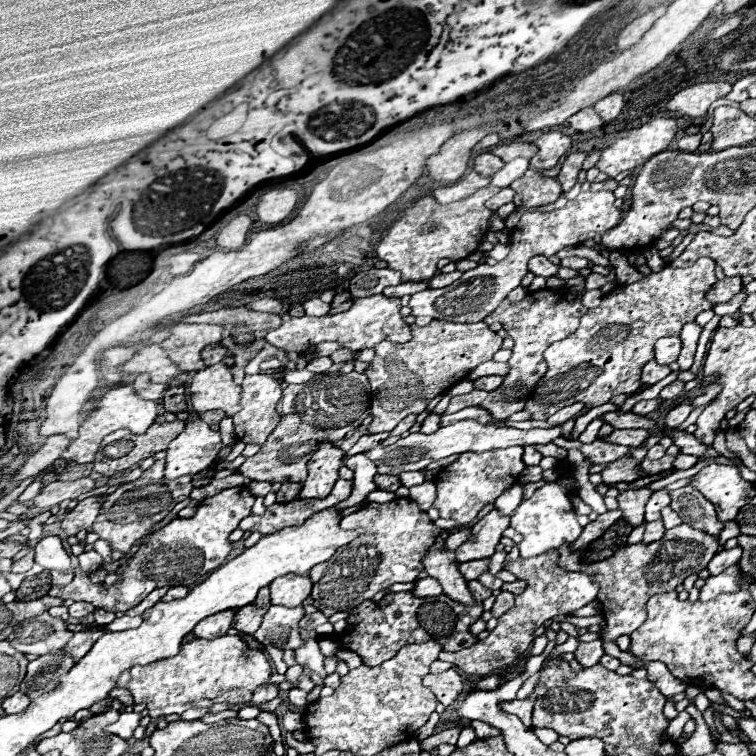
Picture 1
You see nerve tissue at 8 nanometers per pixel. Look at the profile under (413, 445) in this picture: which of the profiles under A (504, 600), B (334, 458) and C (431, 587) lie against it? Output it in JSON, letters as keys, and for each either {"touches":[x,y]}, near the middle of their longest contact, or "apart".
{"A":"apart","B":"apart","C":"apart"}

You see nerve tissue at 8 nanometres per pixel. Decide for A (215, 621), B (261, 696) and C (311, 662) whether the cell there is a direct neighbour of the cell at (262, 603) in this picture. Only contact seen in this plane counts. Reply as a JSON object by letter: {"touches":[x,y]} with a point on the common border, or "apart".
{"A":{"touches":[234,618]},"B":"apart","C":"apart"}

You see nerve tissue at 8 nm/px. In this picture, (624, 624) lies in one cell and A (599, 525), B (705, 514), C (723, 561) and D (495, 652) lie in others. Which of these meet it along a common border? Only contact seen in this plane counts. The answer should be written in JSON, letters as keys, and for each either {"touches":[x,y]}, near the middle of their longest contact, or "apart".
{"A":{"touches":[573,549]},"B":{"touches":[699,529]},"C":{"touches":[711,559]},"D":{"touches":[580,571]}}

